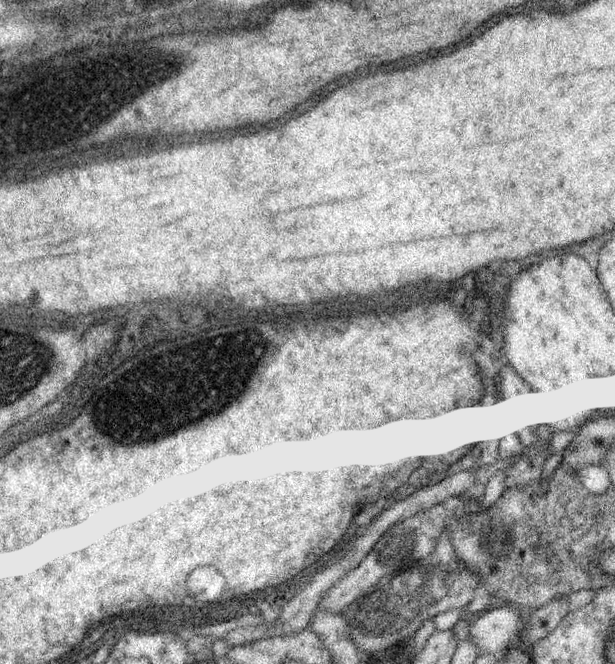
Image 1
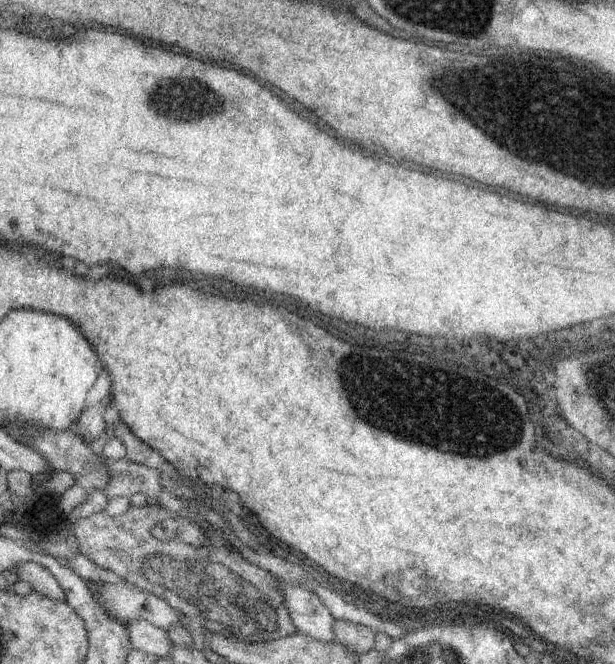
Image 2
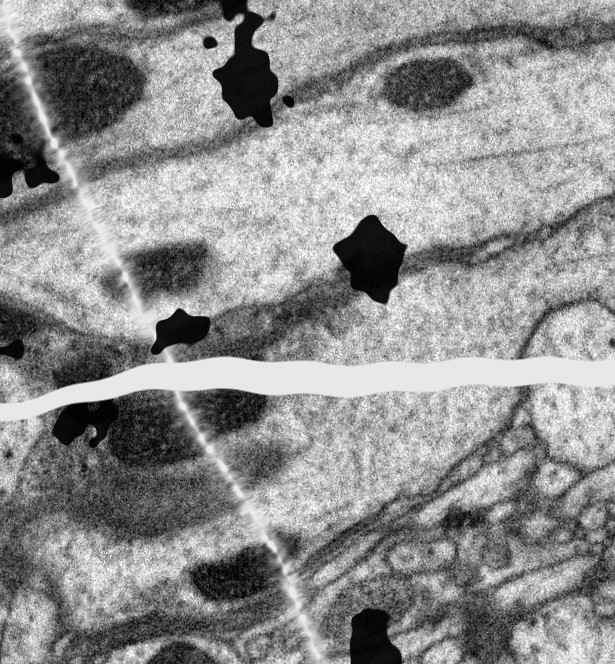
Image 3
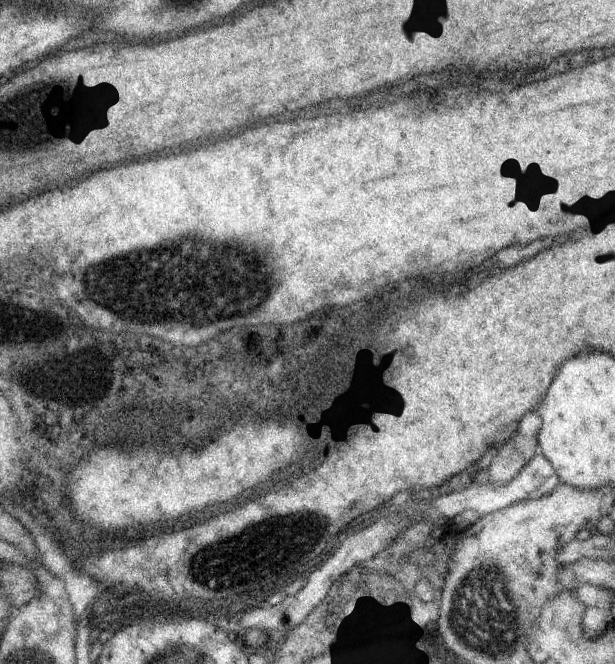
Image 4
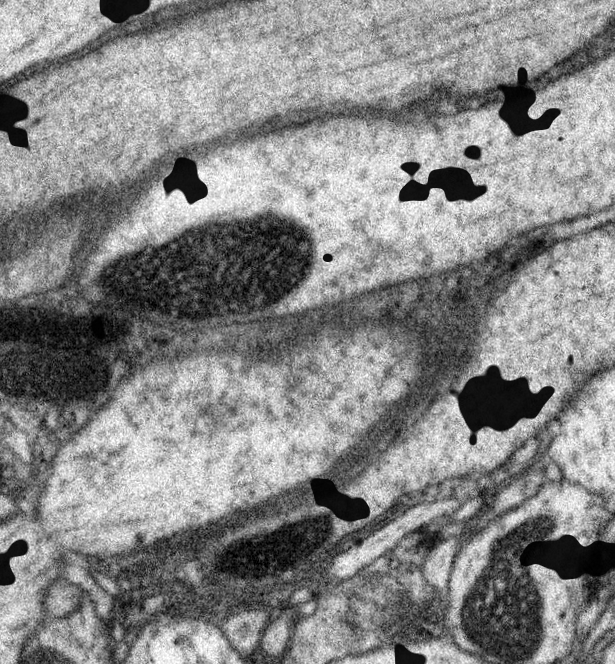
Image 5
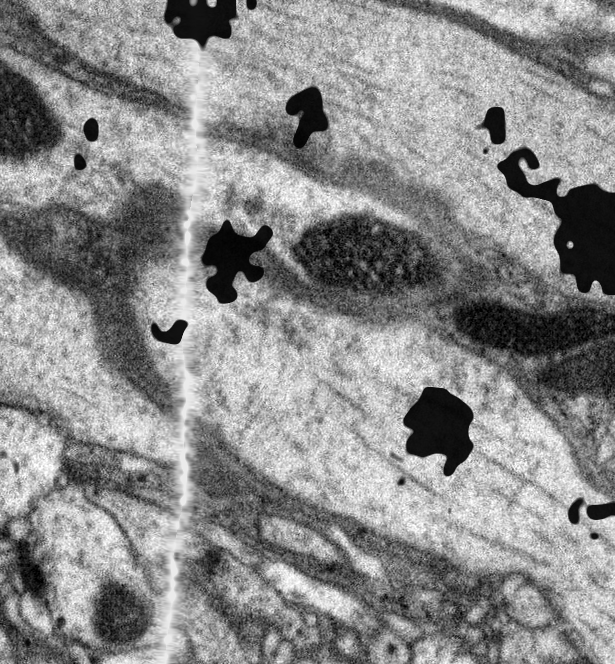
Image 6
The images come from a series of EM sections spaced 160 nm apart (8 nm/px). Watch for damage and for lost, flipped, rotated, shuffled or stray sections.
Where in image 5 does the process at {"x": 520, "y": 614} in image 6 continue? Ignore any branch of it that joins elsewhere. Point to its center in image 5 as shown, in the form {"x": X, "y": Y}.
{"x": 62, "y": 598}

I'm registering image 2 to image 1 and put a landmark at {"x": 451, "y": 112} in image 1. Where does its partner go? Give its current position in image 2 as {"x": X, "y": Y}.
{"x": 160, "y": 122}

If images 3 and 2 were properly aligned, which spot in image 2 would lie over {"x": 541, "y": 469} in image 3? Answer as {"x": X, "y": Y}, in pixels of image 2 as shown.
{"x": 71, "y": 464}

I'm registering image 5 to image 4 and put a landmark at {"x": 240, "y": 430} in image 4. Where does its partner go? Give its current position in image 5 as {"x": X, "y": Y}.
{"x": 249, "y": 431}

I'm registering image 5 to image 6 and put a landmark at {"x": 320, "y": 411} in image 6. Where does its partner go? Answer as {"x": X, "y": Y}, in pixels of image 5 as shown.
{"x": 303, "y": 404}

